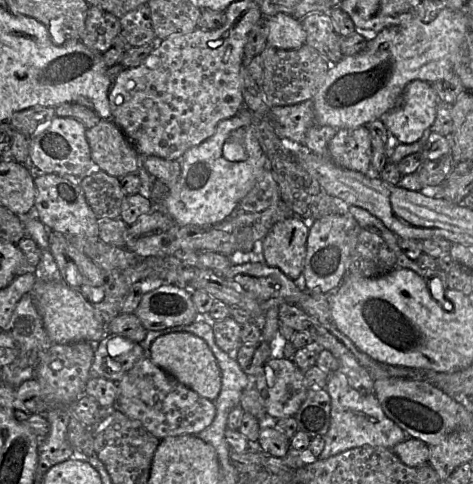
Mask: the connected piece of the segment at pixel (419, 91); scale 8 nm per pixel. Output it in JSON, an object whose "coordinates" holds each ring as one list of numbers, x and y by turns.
{"coordinates":[[415,80,406,85,399,100,399,104,382,116,387,130,401,144,412,144,419,141,424,133,431,130,438,105,438,97,433,83]]}

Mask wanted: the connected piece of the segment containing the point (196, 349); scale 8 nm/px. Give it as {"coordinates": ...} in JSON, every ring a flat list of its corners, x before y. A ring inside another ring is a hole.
{"coordinates":[[174,332,156,338,148,357,177,381,195,391,199,396,214,401,221,390,221,371,207,343,189,332]]}

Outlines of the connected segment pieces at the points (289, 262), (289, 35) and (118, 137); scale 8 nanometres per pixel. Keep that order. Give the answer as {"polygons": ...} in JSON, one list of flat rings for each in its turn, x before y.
{"polygons":[[[291,216,274,224,261,240,261,259,287,277,301,277,310,223]],[[278,13,267,20,269,45,282,49,293,50,306,42,306,32,301,21,285,13]],[[100,120,86,130,92,168,117,178,136,174,142,158,121,129,111,120]]]}

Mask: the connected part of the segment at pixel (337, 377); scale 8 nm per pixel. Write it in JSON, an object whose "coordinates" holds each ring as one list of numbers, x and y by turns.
{"coordinates":[[339,371,330,373,325,386,331,400,330,425,324,435,325,445,317,460,325,460,346,450,361,447,393,449,408,438,407,434,383,412,374,394,363,394,348,384]]}

